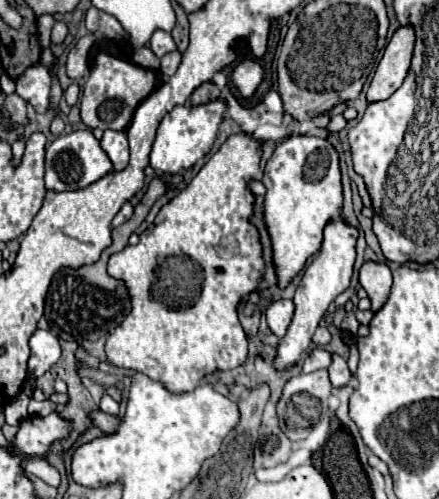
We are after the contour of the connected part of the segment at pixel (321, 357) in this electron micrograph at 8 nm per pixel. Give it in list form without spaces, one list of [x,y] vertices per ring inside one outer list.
[[[315,348],[303,360],[303,372],[315,372],[321,368],[329,368],[329,364],[331,364],[331,354],[321,348]]]

